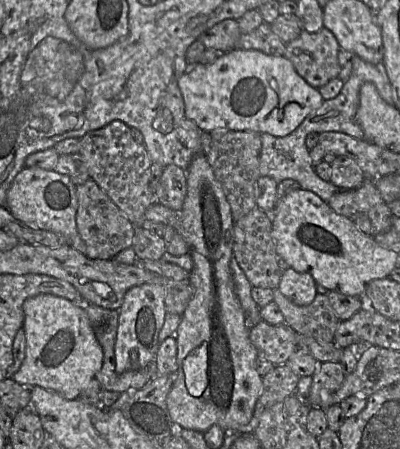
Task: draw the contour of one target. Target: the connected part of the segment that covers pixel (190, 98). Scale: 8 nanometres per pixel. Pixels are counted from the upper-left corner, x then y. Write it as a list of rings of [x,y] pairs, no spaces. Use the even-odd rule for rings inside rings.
[[[234,48],[208,65],[188,65],[178,81],[186,117],[202,131],[255,131],[284,137],[323,103],[319,89],[309,85],[284,55]]]

